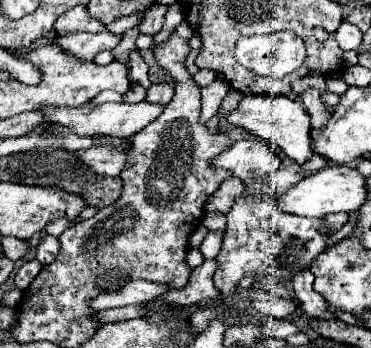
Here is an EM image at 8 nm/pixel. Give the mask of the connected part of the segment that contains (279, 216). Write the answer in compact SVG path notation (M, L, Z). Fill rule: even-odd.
M239 195L227 213L227 231L223 237L223 249L215 257L219 269L213 277L223 295L237 289L243 275L265 279L269 275L283 277L285 283L303 269L309 269L315 257L327 249L327 241L333 231L321 231L323 219L309 219L293 213L285 213L277 205L275 195Z

